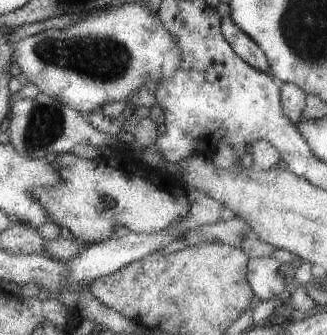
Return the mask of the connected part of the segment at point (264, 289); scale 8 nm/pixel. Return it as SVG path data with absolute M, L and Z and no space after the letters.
M273 257L251 259L247 266L247 282L261 302L267 302L275 294L281 294L289 282L292 282L294 289L297 287L295 268L290 263Z

